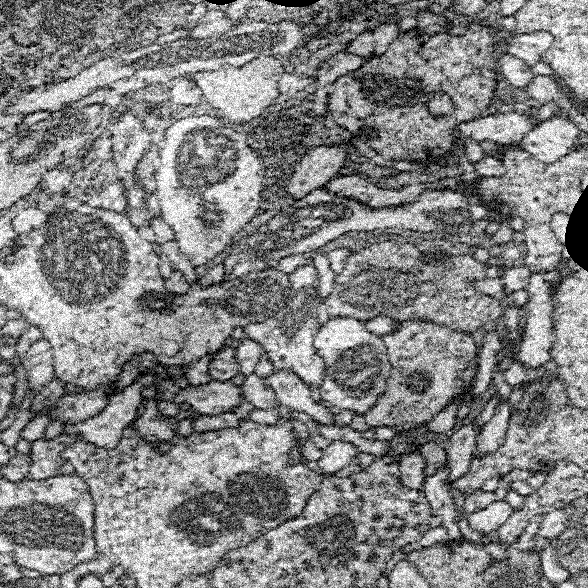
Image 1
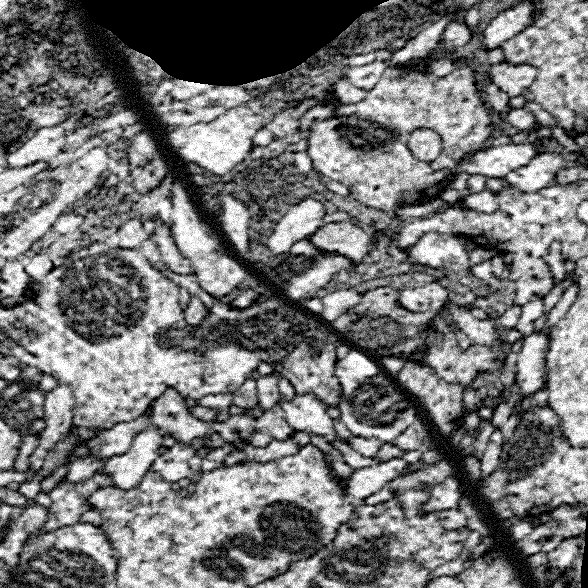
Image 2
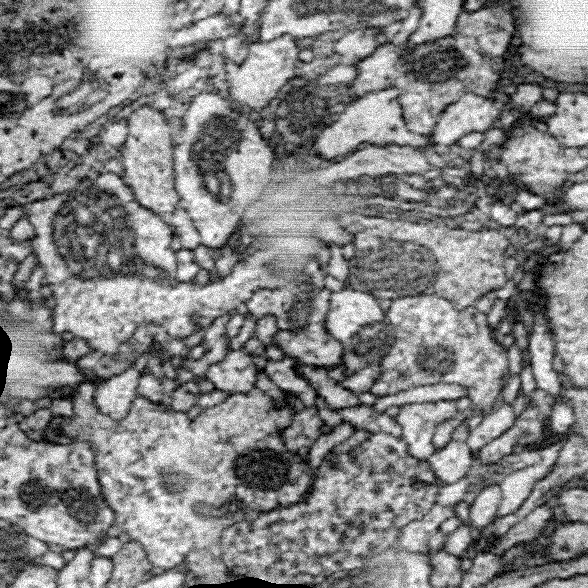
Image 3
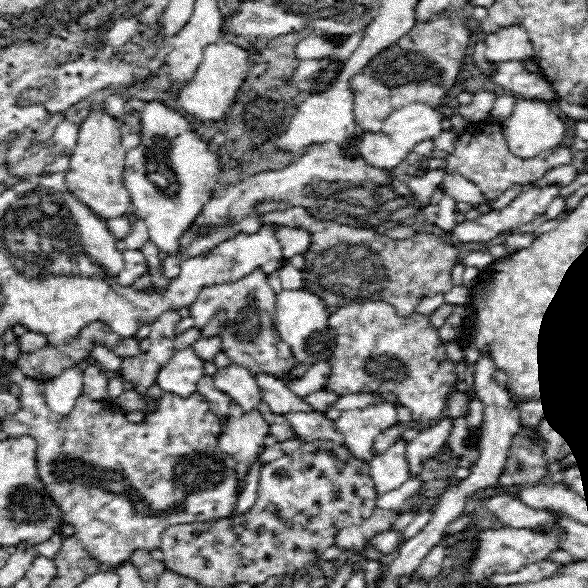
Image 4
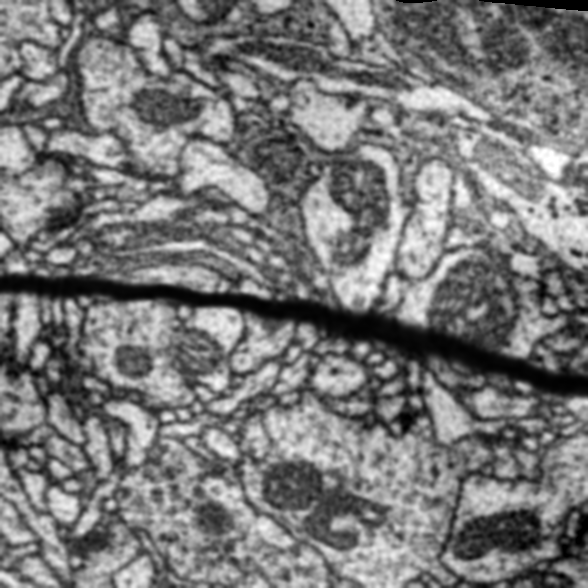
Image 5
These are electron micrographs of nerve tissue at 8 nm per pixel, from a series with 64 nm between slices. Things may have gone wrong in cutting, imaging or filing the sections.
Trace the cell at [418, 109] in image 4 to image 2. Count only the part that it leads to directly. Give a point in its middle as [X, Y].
[497, 162]

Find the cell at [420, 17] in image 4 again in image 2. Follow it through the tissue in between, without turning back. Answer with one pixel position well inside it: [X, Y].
[455, 35]

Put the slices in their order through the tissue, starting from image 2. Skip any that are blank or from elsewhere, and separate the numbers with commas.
2, 1, 5, 3, 4

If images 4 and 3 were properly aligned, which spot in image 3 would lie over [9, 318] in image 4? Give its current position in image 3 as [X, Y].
[64, 323]

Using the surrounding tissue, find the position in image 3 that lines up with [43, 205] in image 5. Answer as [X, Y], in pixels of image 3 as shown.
[532, 170]

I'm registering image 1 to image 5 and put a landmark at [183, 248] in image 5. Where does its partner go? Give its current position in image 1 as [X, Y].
[377, 227]

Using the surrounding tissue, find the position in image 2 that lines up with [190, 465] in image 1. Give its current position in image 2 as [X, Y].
[217, 502]

